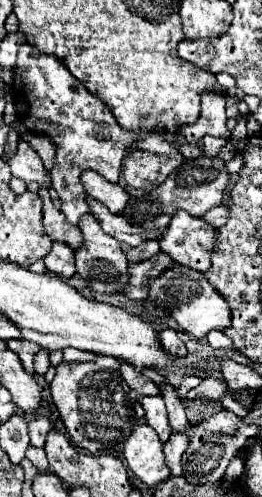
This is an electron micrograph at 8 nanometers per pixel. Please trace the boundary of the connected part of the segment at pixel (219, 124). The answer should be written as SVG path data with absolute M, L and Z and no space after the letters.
M207 92L203 94L203 100L201 100L201 116L195 124L191 126L183 126L179 128L179 132L175 134L175 140L179 136L183 136L187 142L197 142L201 140L203 136L219 136L219 138L225 138L229 136L227 132L227 116L225 116L225 98L221 94L215 94L215 92Z

